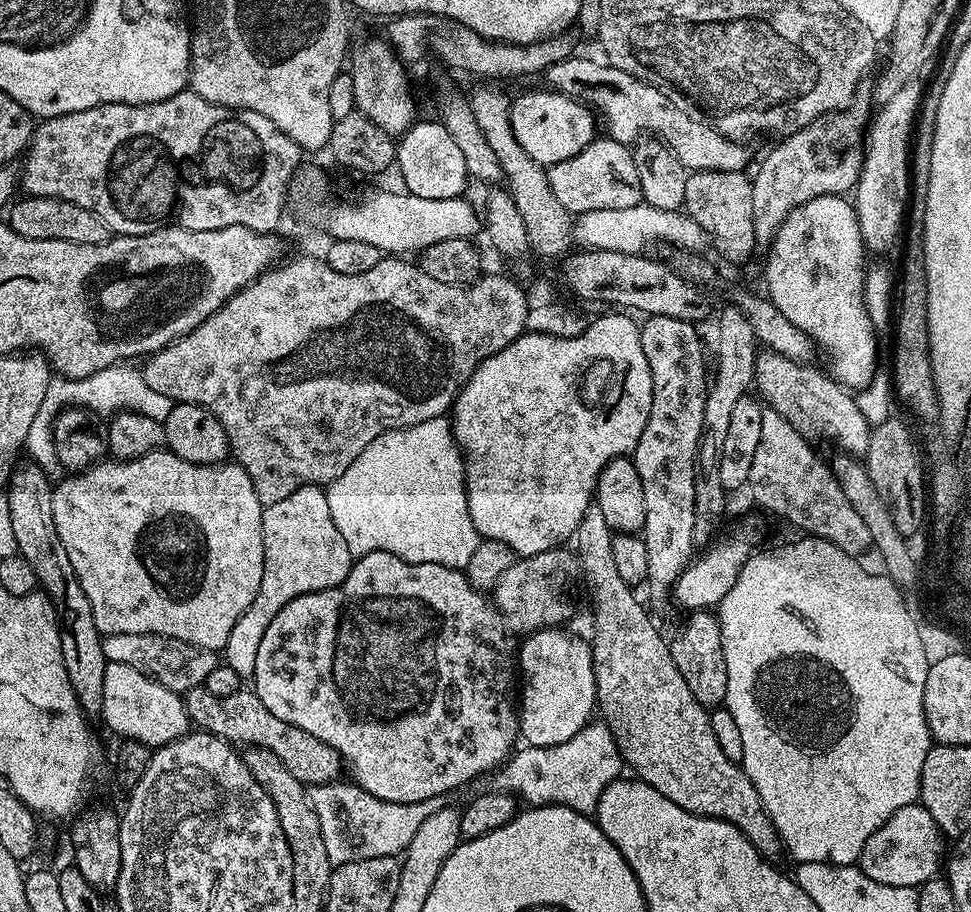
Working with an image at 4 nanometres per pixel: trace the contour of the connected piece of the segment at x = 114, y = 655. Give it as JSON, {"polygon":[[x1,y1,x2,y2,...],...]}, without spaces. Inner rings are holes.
{"polygon":[[110,634,103,637,102,650,108,663,131,666,133,670,138,670,138,674,146,674,154,678,154,682,181,694,204,685,206,677,216,669,218,663,217,653,187,644,178,638,154,634]]}

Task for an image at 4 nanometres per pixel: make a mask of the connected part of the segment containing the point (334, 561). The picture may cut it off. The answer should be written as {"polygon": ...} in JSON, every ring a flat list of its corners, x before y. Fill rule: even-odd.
{"polygon":[[307,484,282,502,267,505,262,514,262,538,264,539,264,565,262,566,262,586,254,594,254,602,246,609,246,614,234,622,230,638,222,649,222,660,241,678,254,674,254,662,258,658,258,642,266,634,266,626,274,622,278,610,302,594,326,590,338,586,350,574,354,558,330,518,330,502,327,491,321,485]]}

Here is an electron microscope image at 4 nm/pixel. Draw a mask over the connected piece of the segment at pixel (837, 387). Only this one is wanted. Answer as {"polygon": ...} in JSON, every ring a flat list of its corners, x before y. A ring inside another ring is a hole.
{"polygon":[[764,350,756,358,755,391,767,407,790,422,805,438,825,432,844,454,864,454,872,428,857,404,857,397,827,371,819,372,812,364,791,360,780,353],[760,391,760,392,759,392]]}

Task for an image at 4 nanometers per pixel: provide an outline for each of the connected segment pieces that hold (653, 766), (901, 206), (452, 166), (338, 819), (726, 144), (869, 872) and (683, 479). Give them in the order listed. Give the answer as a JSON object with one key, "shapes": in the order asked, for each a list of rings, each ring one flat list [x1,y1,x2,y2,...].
{"shapes":[[[592,503,582,514,582,522,578,522,578,530,574,537,574,556,580,560,580,568,584,571,584,580,592,591,592,604,596,607,596,617,592,624,596,629,590,635,592,649,592,665,596,682,596,702,599,715,616,740,617,749,623,763,633,768,635,775,645,780,658,794,670,798,674,806,682,806,695,816,709,816,715,820,725,820,734,825,765,858,776,858,782,852,780,836,776,833,770,814,762,806,762,798,758,790,754,790,754,782,744,773,737,761,726,758,722,754,722,746,718,746,718,738,714,738,714,730,710,730,710,712,690,694,686,686,686,678,678,674,678,666,674,666,672,650,667,639,660,637,654,621,648,617,646,609,640,605,633,589,622,577,614,563,614,546,612,545,613,530,606,523,602,510]],[[913,82,898,90,894,97,878,110,876,118,873,117,873,126,869,127,865,145,865,157,863,166,860,168,859,180,852,194,852,204,856,209,856,217,859,220,859,230,863,236,865,247,872,253,882,252,890,247,895,240,899,228,908,208,910,198,910,153,911,141,915,131,915,121,919,115,920,102,923,99,923,87]],[[435,119,413,123,404,131,396,145,395,167,400,168,404,179,403,187,411,196,418,198,454,198,467,193,470,177,466,170,466,161,462,158,462,149,450,138,450,130]],[[354,782,340,783,313,784,308,788,314,814,318,814,318,826,322,826,322,843,333,866,383,856,399,857,407,853,410,838,414,838,422,822,436,812,433,798,422,802,386,802,374,798]],[[573,54,548,68,547,87,587,104,602,121,603,127,604,124,608,127,607,135,613,140,629,146,647,136,663,141,689,173,706,170,744,172,747,169,748,152,741,141,731,140,711,123,703,124,698,117,691,116,678,101,671,100,663,92,663,87,639,76,626,74,626,70,613,68,607,62,599,63]],[[917,802,910,806,904,806,901,810,896,810,866,840,865,846,858,850,858,867,871,881,879,882,882,885,898,886,899,888,917,888,928,880,932,880,936,875,939,875,946,854,946,848,944,852,944,843,946,843,946,838,937,826,936,821,931,817,930,812]],[[648,316,645,321,640,324,640,337,642,351,646,353,646,366,650,366,652,401,650,418,646,418,646,430,642,430,642,438,638,438,638,446,632,451,630,459,634,466,638,466,642,490,646,490,646,522,642,533,648,559,646,588,652,591,654,599,660,600,667,592,669,595,676,579,694,556,694,482,700,455,700,436,704,432,702,418,710,387,710,368,704,365,704,344,696,333,697,325,693,321,665,316]]]}

